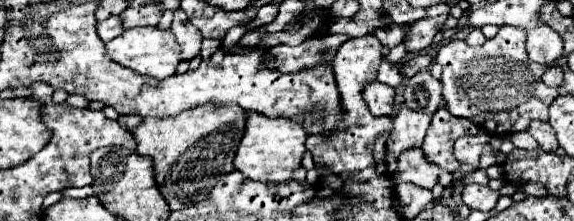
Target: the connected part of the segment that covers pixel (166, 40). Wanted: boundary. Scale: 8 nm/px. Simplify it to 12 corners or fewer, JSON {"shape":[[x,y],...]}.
{"shape":[[133,27],[107,43],[119,65],[155,79],[179,65],[173,33]]}

